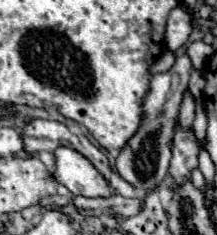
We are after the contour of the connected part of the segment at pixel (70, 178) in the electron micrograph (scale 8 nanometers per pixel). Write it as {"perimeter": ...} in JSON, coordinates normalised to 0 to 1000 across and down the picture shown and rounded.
{"perimeter":[[[276,626],[276,643],[258,643],[249,668],[258,668],[249,753],[286,787],[304,787],[332,813],[332,830],[387,830],[387,838],[516,830],[516,796],[498,787],[498,770],[359,643],[323,626]]]}

